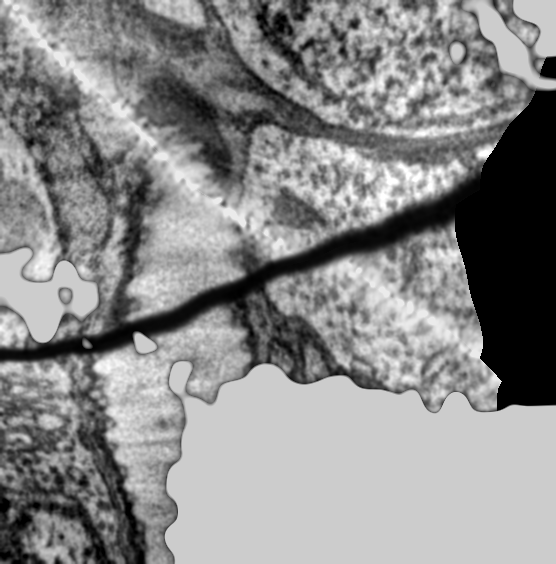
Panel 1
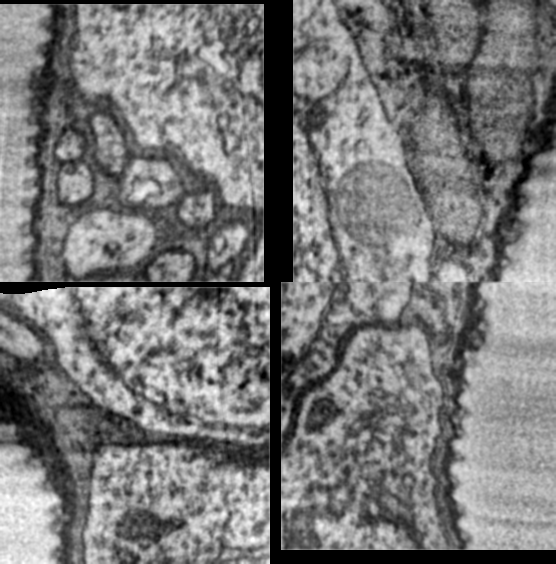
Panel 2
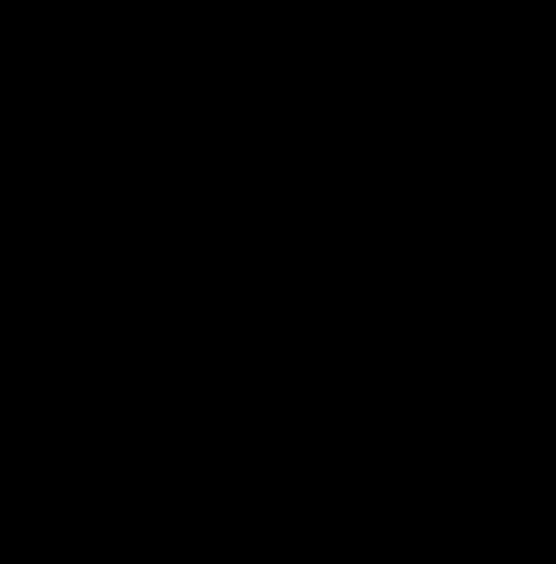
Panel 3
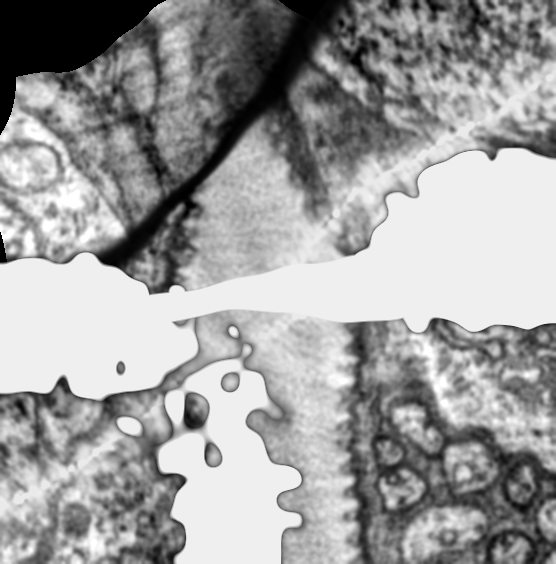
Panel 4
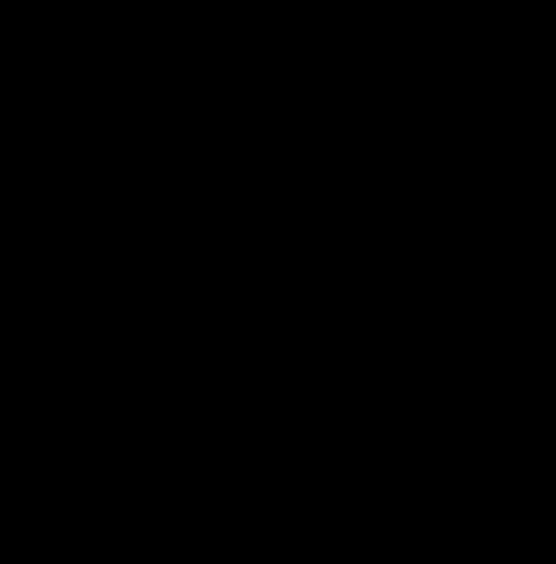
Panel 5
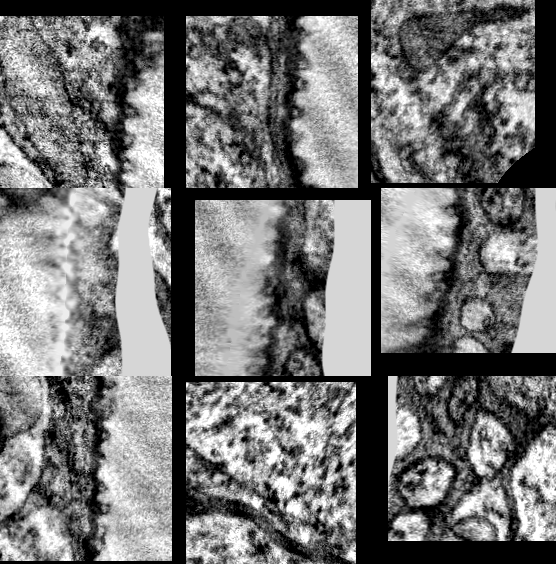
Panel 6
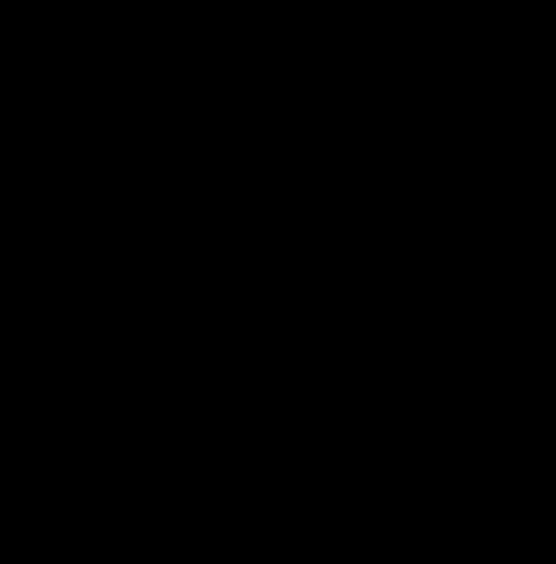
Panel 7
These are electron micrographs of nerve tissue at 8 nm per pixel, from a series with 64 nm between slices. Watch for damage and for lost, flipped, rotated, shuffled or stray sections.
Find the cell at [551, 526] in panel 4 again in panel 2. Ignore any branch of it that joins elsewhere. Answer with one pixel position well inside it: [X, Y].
[236, 235]

